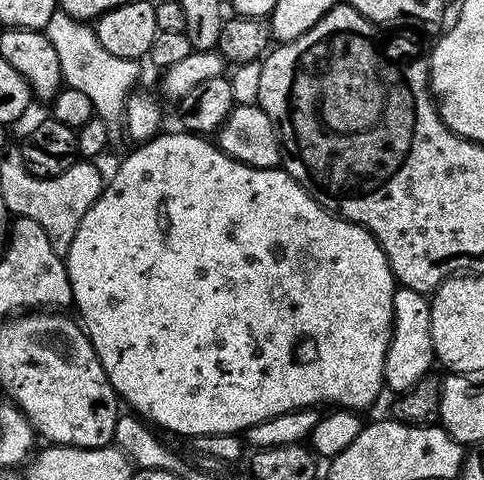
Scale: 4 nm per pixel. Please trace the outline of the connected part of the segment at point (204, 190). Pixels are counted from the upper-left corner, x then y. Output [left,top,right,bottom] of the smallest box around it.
[64,132,395,436]

